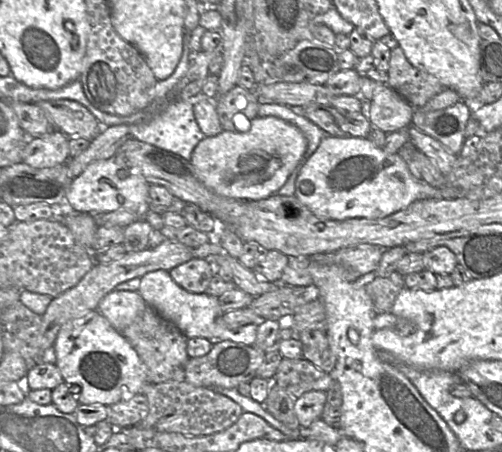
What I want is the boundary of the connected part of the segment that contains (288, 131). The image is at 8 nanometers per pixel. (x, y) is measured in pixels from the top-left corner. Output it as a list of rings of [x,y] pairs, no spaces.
[[[258,116],[251,121],[248,132],[236,133],[223,129],[215,136],[204,138],[193,150],[189,162],[202,182],[214,193],[237,200],[256,201],[278,193],[304,158],[307,145],[304,134],[291,123],[273,116]]]

